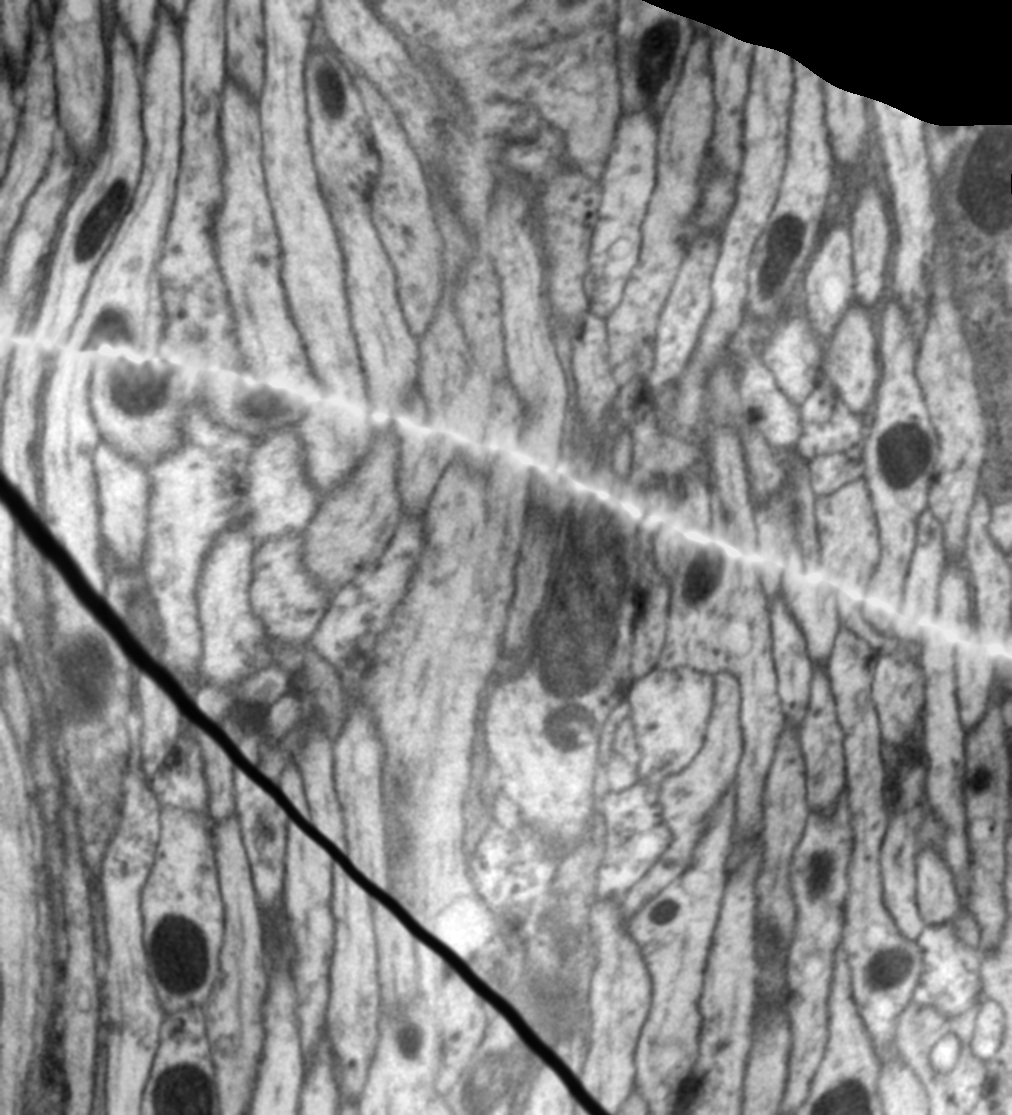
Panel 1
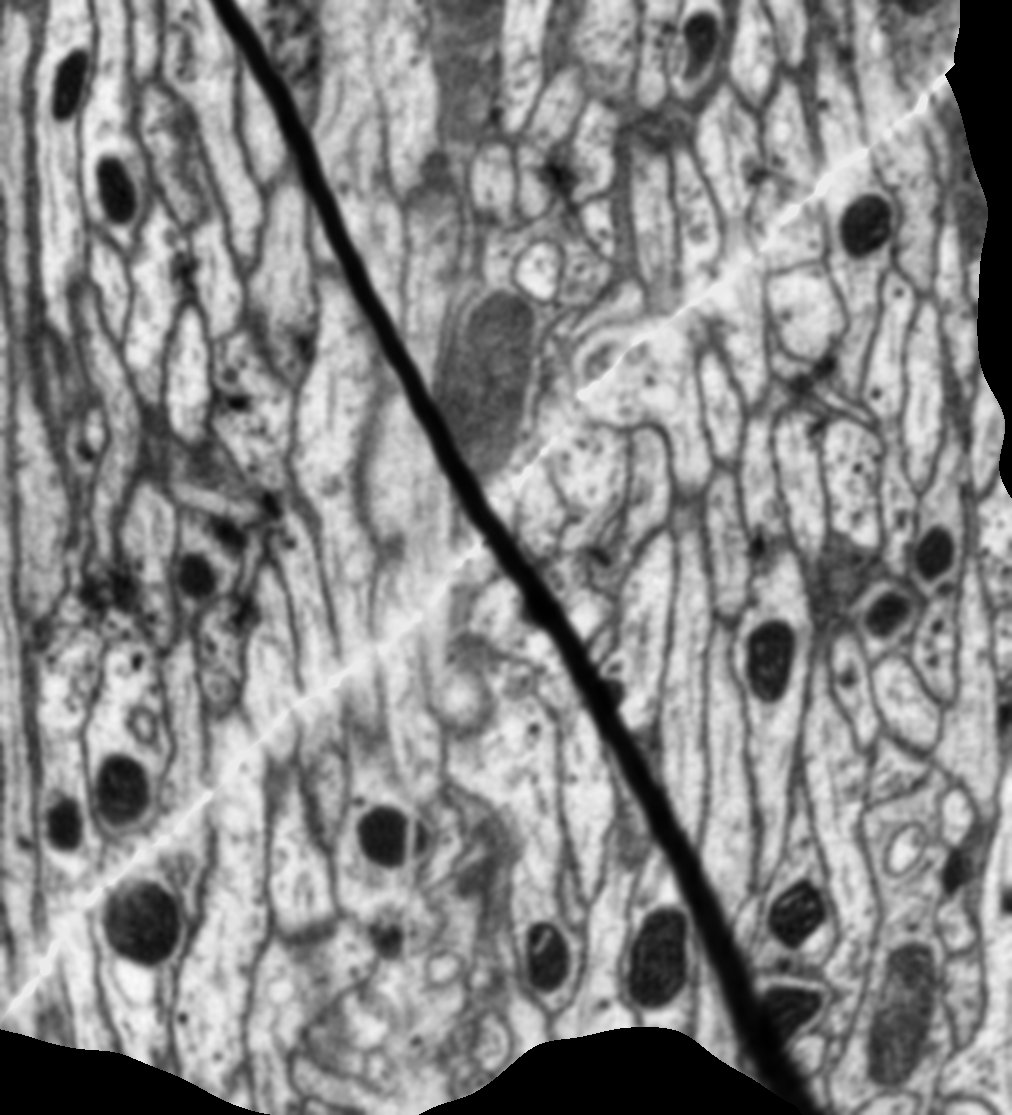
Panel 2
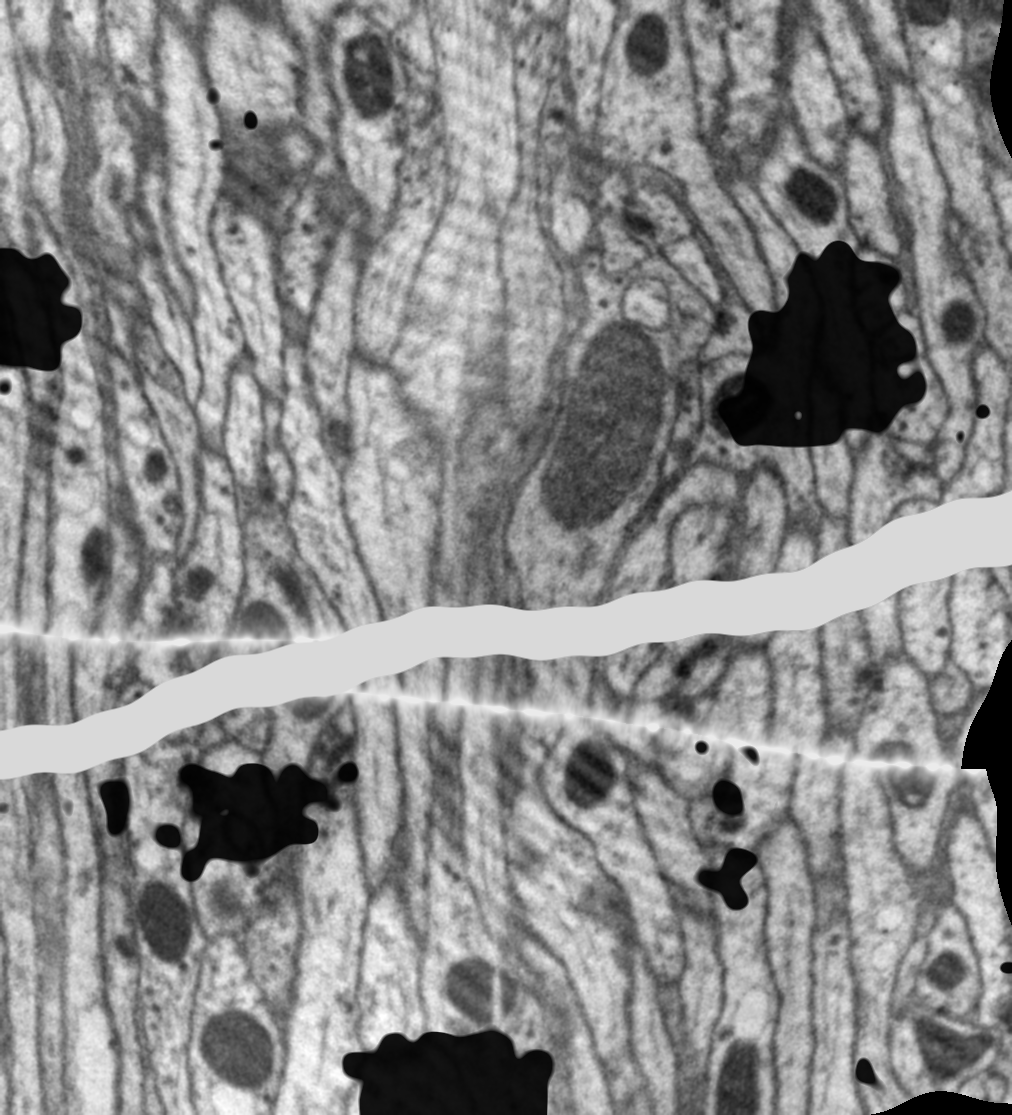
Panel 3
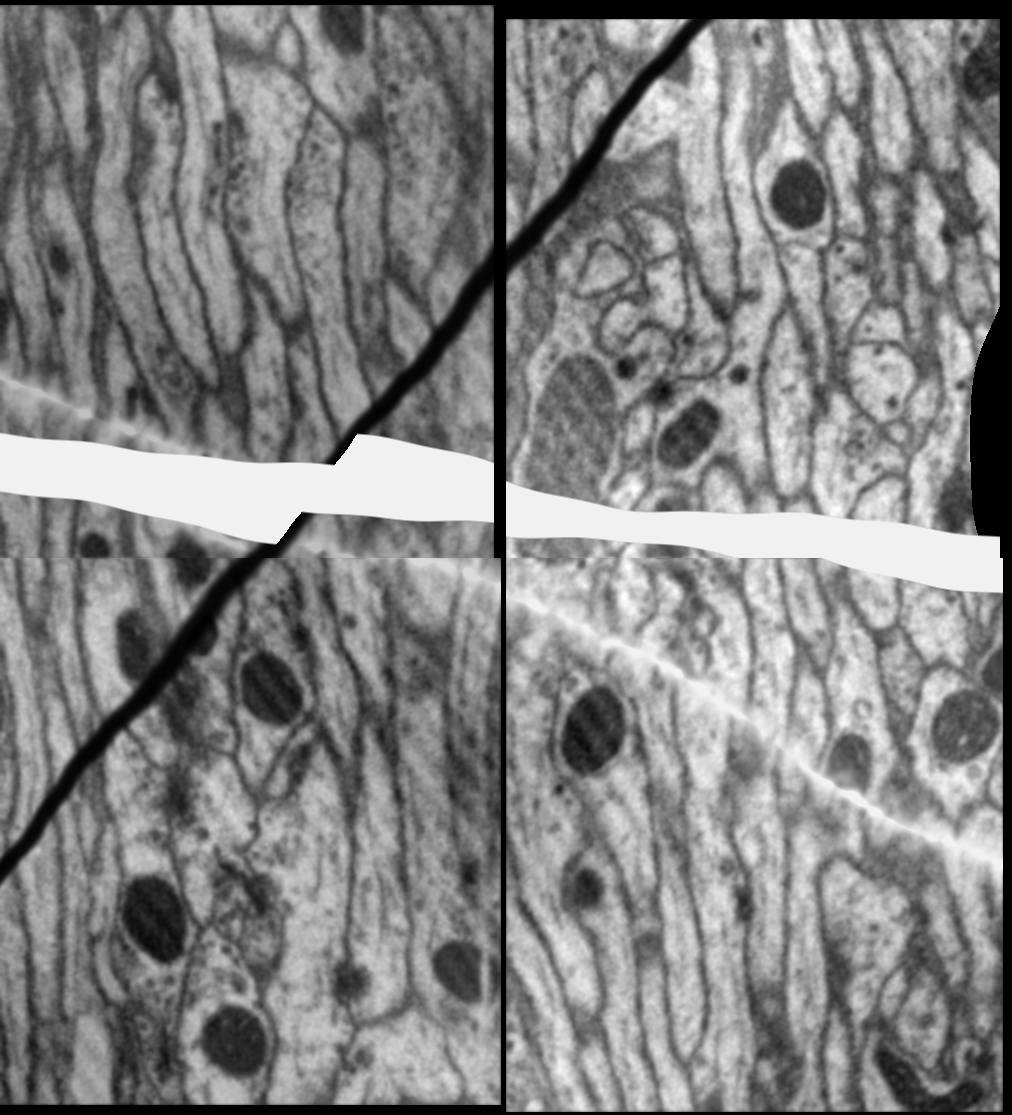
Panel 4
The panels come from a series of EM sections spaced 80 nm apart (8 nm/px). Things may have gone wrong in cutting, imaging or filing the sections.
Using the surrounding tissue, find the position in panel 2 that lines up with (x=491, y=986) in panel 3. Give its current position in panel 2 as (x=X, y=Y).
(x=405, y=829)

